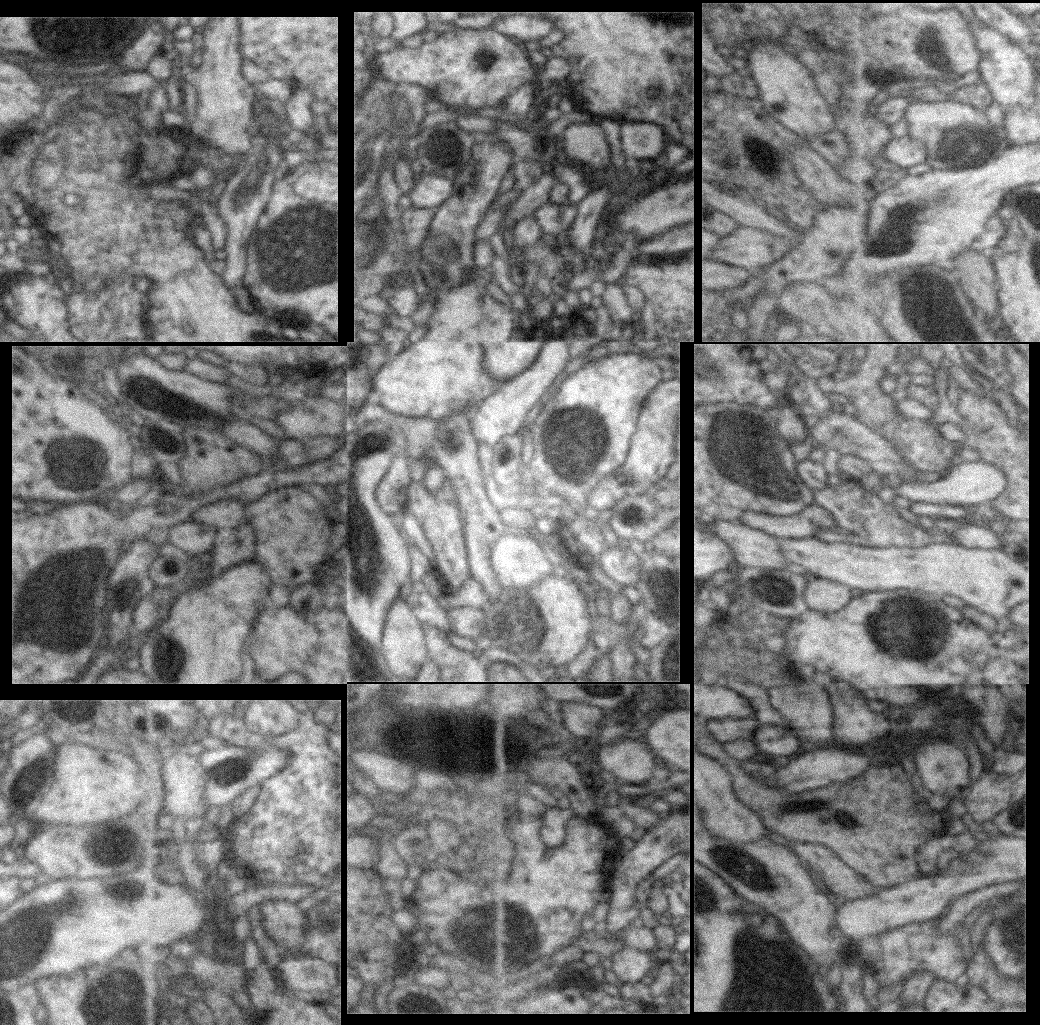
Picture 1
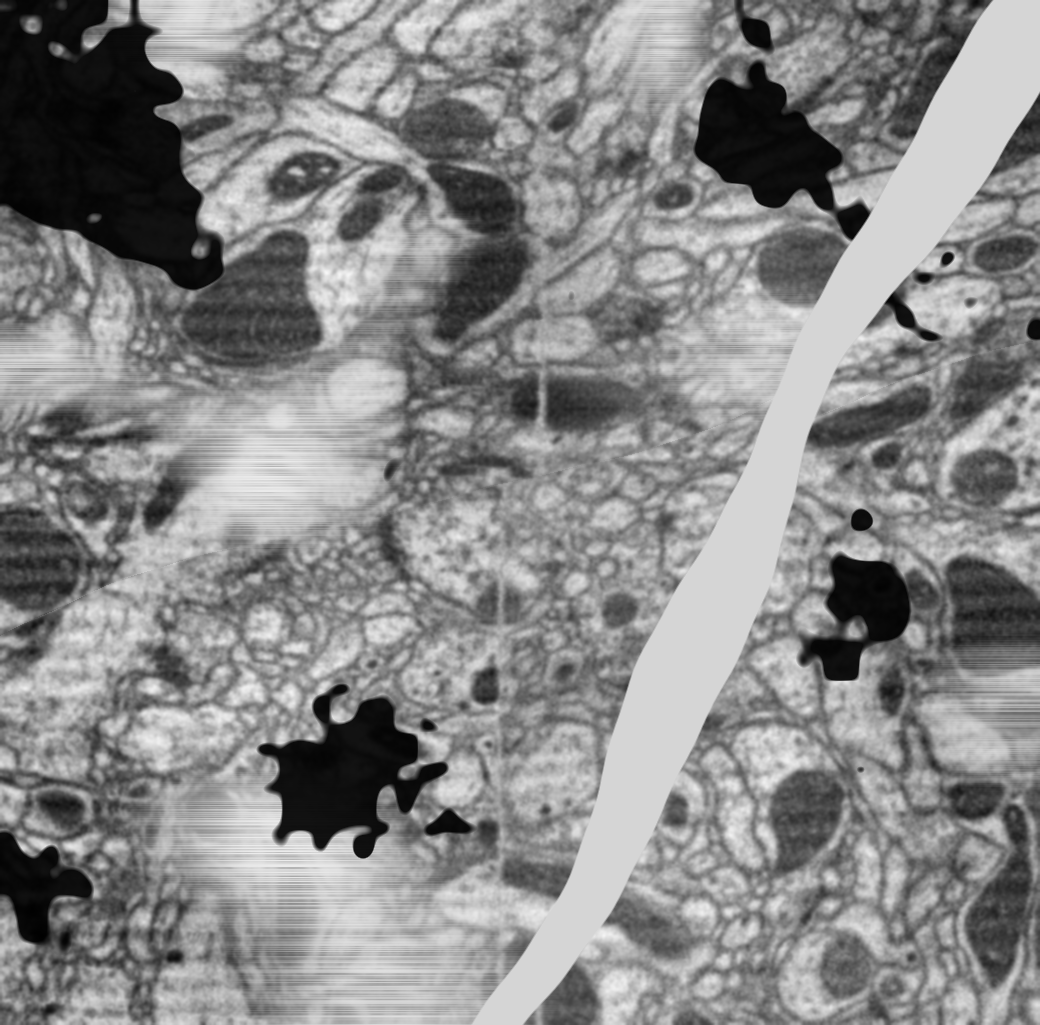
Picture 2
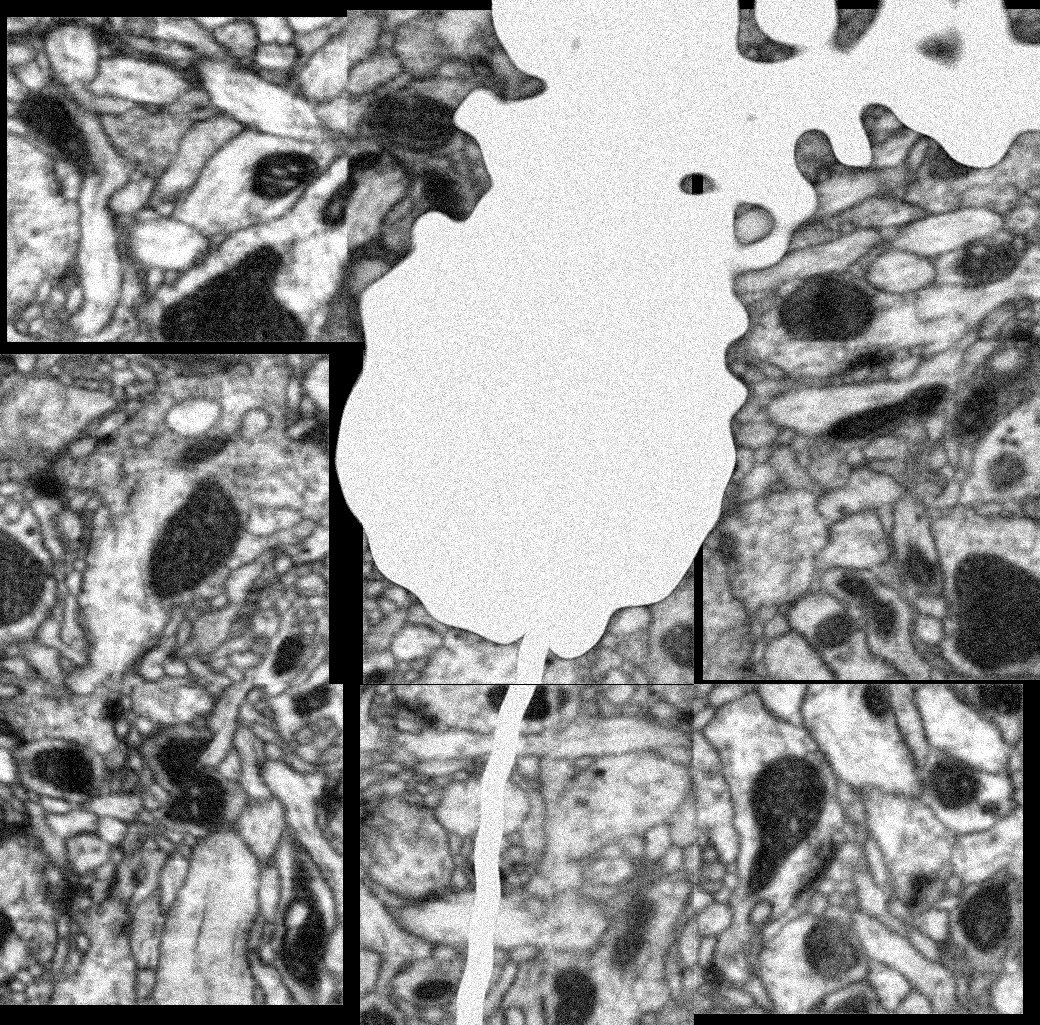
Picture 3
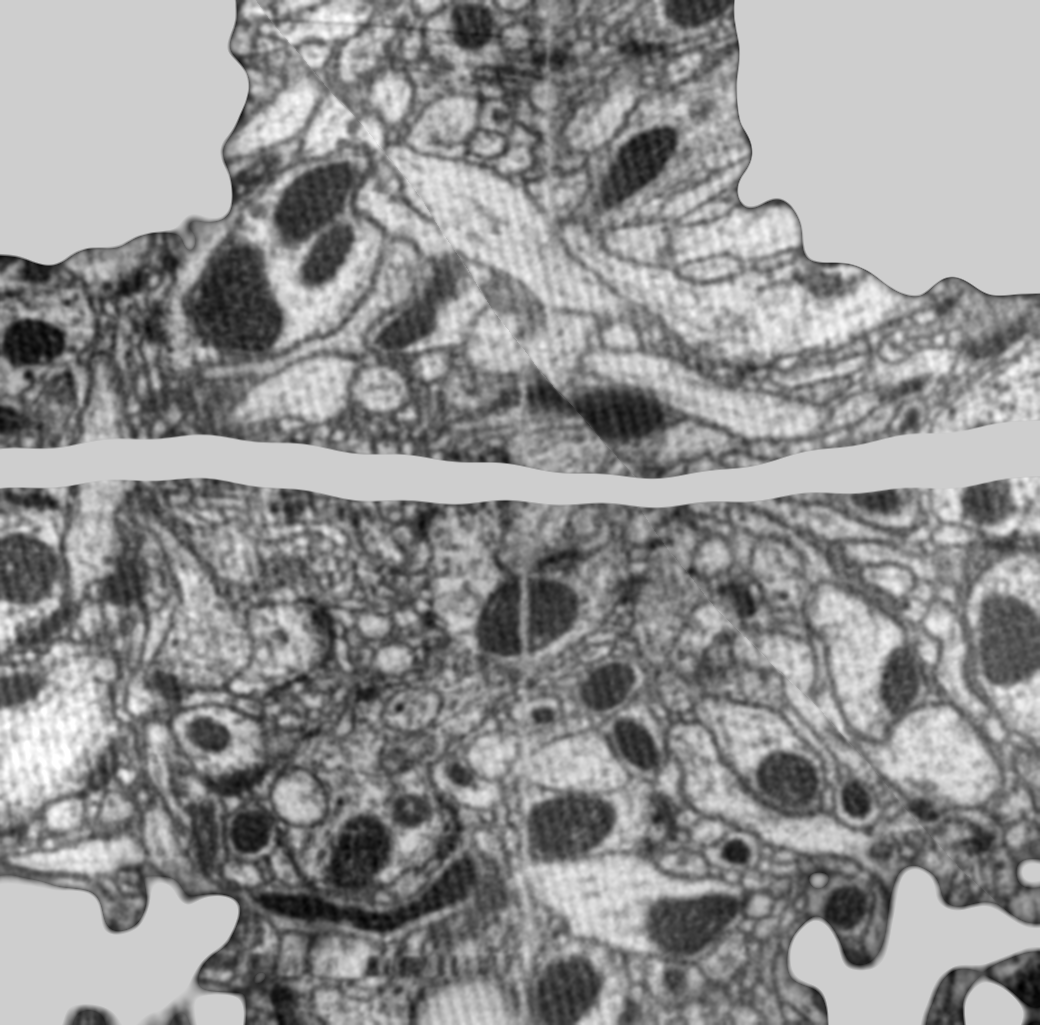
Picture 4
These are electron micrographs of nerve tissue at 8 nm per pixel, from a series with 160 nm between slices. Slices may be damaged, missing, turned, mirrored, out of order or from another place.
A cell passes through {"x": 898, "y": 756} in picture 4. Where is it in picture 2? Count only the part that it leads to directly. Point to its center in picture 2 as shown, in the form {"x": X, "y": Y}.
{"x": 963, "y": 744}

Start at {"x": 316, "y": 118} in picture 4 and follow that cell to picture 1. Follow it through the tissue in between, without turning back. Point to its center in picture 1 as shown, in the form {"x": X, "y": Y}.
{"x": 1023, "y": 126}

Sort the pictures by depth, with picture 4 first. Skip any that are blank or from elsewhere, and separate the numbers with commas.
4, 1, 2, 3

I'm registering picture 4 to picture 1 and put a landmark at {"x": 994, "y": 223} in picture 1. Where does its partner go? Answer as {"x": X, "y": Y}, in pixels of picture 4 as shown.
{"x": 386, "y": 181}

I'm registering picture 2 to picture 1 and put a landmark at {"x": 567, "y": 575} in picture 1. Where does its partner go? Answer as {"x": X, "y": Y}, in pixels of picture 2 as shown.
{"x": 807, "y": 935}

